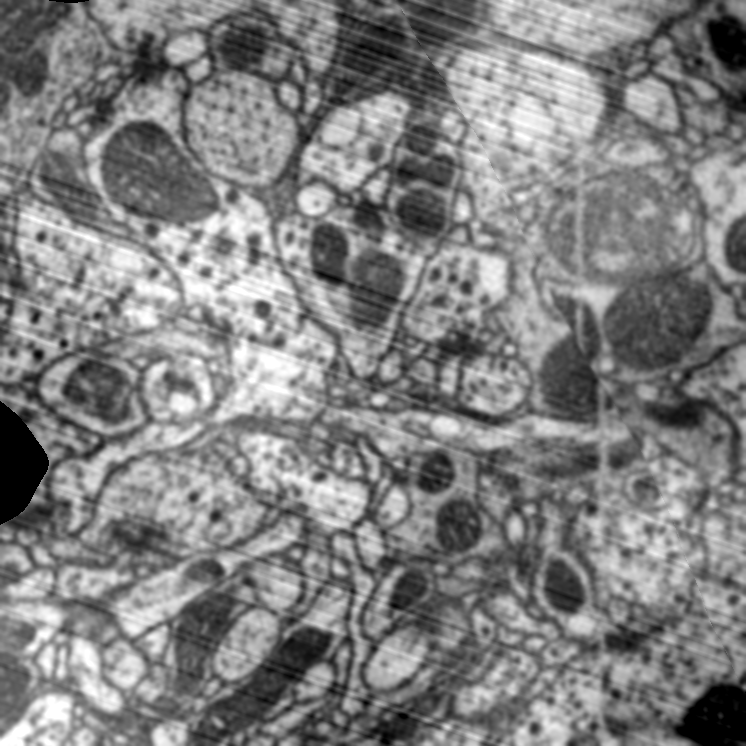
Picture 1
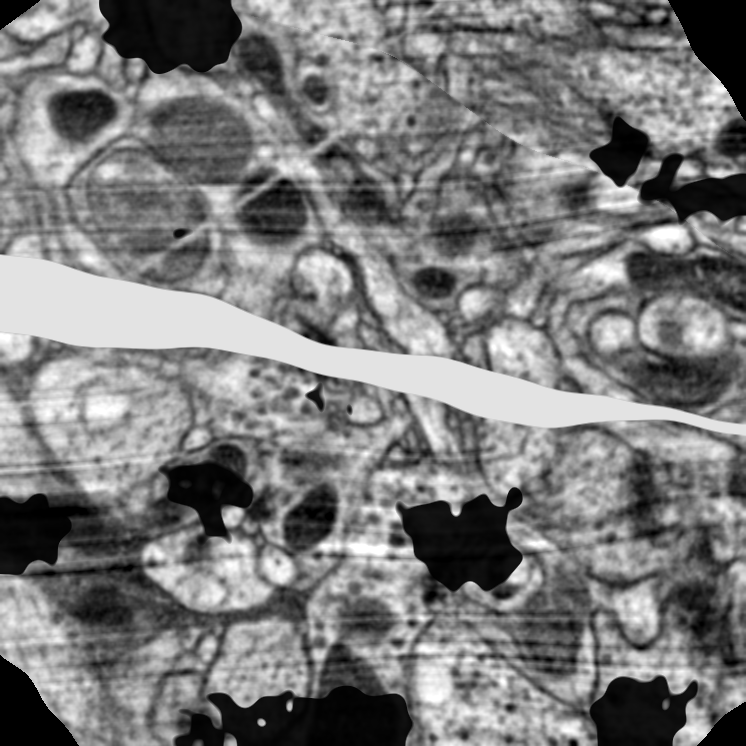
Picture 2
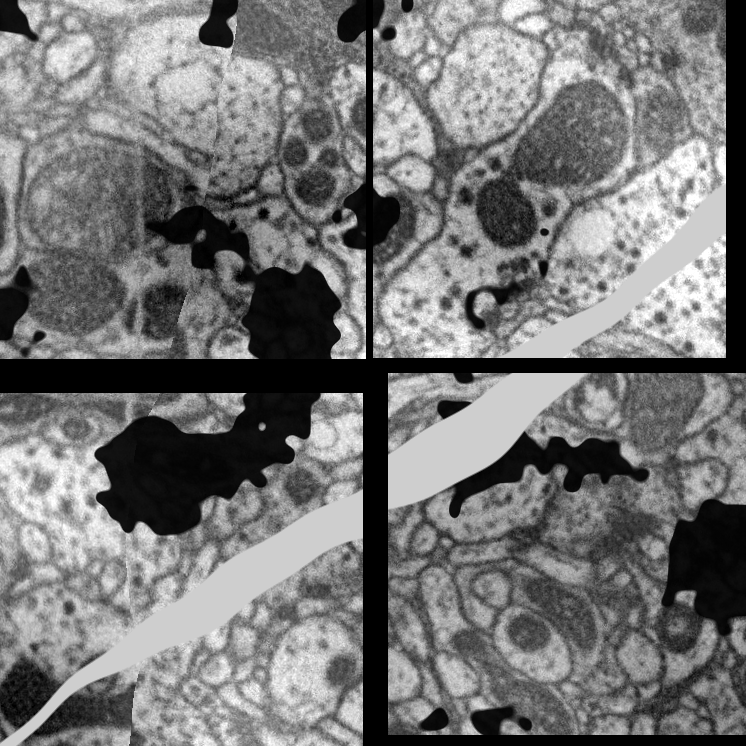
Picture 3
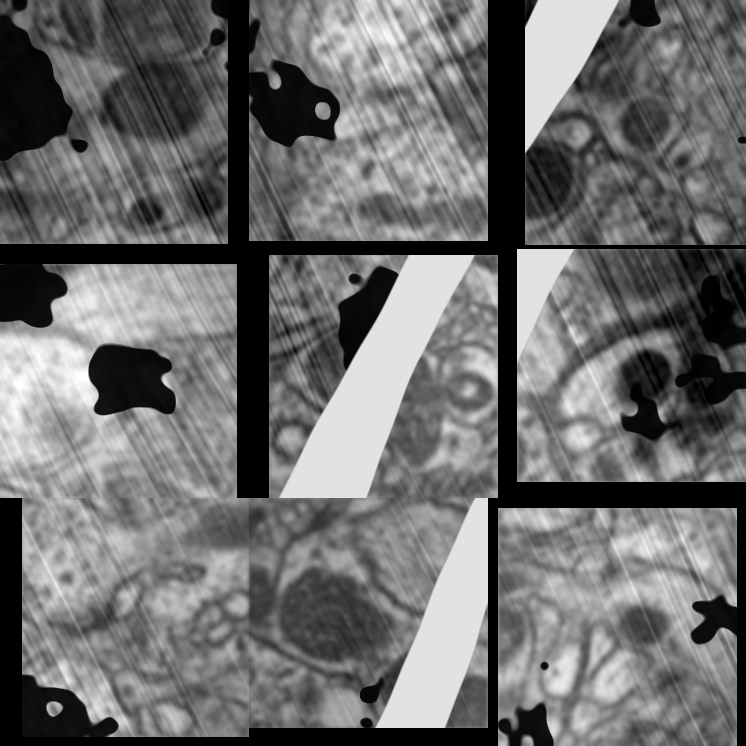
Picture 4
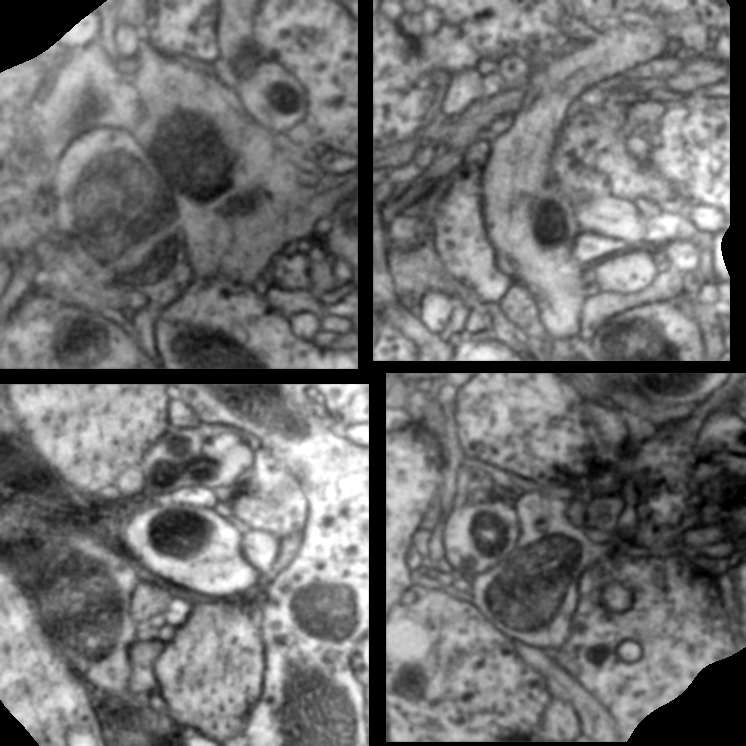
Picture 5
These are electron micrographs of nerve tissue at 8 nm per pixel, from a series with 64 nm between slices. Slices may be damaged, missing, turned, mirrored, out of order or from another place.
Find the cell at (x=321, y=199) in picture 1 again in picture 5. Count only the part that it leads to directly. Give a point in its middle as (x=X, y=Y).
(x=263, y=548)

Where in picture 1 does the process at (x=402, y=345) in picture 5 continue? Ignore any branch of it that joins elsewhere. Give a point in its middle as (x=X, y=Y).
(x=356, y=278)

